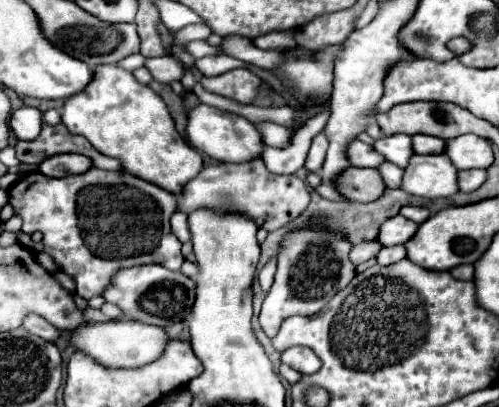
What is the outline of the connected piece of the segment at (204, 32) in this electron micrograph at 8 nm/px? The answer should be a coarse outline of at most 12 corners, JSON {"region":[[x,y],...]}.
{"region":[[205,23],[187,25],[175,35],[175,45],[207,39],[211,29]]}

